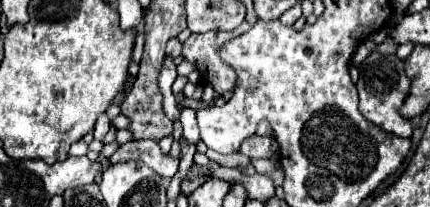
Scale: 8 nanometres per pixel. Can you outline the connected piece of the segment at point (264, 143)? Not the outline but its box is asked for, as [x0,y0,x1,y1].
[240,136,278,158]

